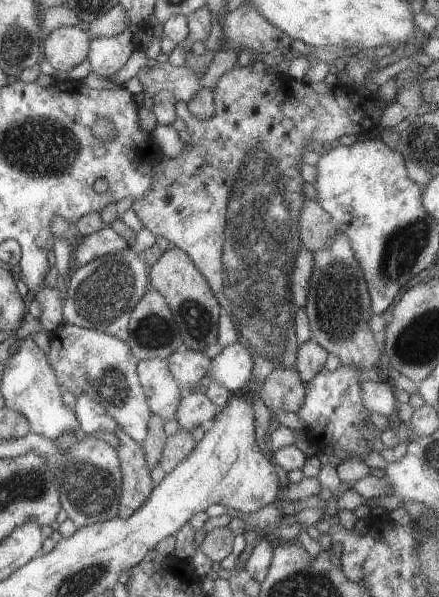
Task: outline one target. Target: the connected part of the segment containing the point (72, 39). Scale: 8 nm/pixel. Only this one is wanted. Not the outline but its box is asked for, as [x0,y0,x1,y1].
[44,25,89,72]

